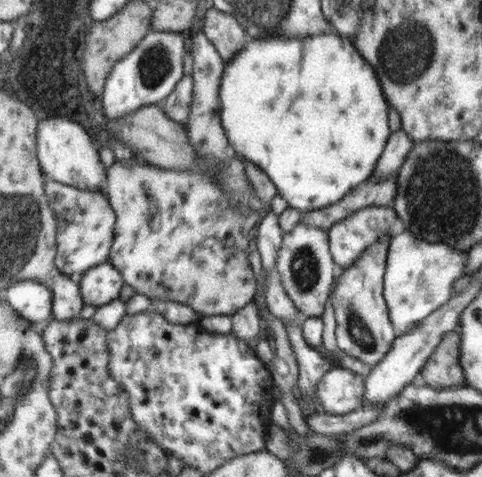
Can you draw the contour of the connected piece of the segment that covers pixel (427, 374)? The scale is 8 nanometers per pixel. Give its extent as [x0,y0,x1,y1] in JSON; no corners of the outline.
[418,330,466,390]

